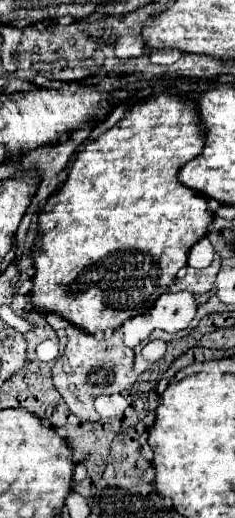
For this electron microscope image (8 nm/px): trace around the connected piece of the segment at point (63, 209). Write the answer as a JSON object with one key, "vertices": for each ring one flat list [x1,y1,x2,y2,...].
{"vertices":[[159,93,147,101,133,103,121,121,117,121,99,139,95,139,81,153,77,153,75,161,67,169,69,171,67,181,47,199,45,207,39,211,39,243,37,243,37,249,33,253,33,259,35,259,35,275,33,275,33,291,31,291,33,307,41,313,55,313,55,315,67,319,71,325,75,325,87,333,115,331,127,319,133,319,137,315,145,315,153,307,155,299,159,299,159,295,169,289,177,271,187,265,189,249,209,231,209,223,213,217,211,217,211,211,207,209,207,199,203,195,199,195,197,191,191,191,189,187,185,187,177,181,177,171,187,161,191,161,193,157,197,157,201,153,203,143,205,143,203,125,197,117,195,105,187,99,177,97,175,93,173,95,171,93,169,95]]}

